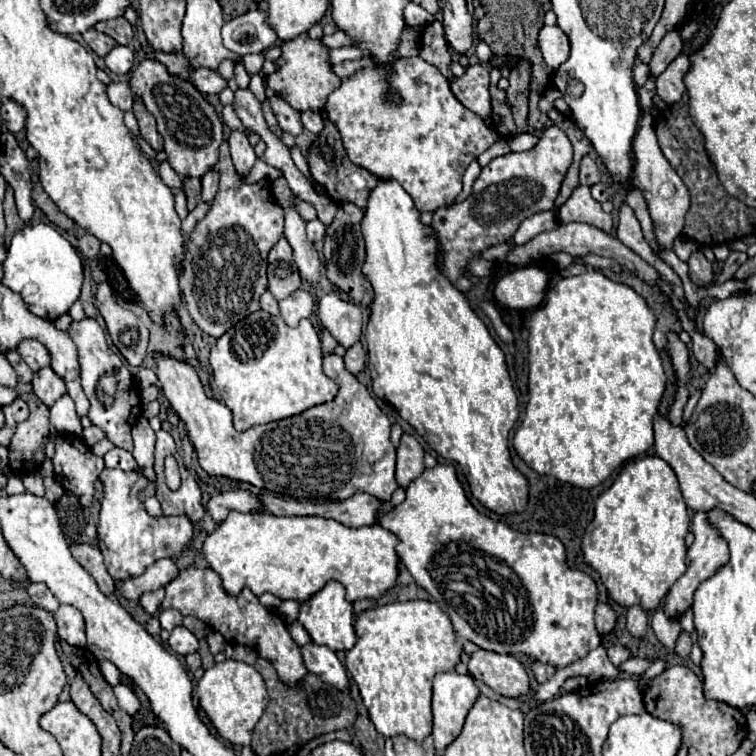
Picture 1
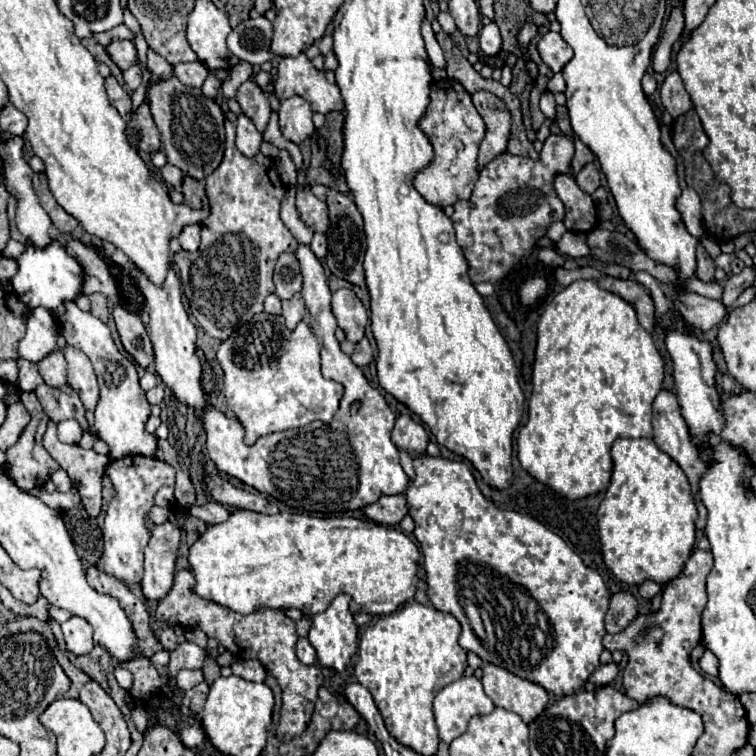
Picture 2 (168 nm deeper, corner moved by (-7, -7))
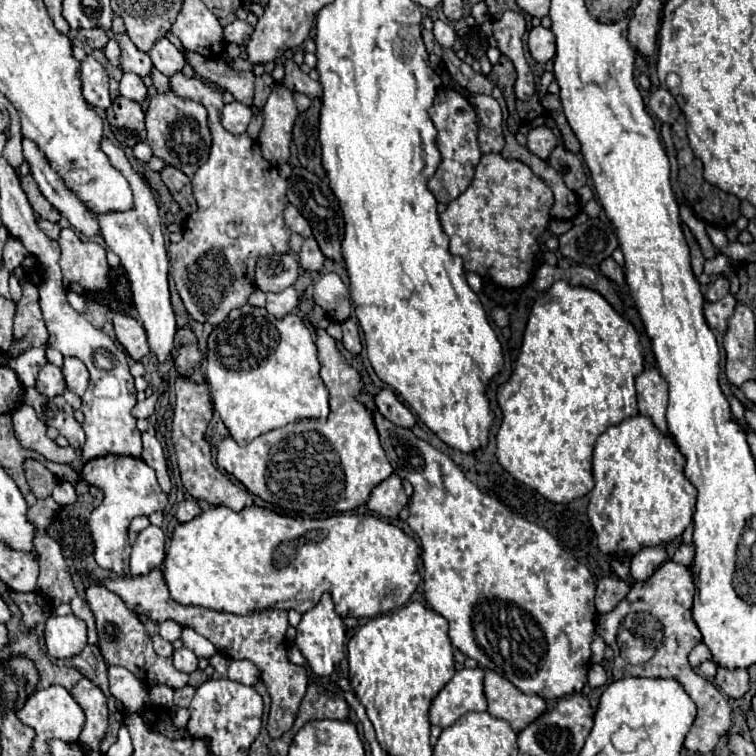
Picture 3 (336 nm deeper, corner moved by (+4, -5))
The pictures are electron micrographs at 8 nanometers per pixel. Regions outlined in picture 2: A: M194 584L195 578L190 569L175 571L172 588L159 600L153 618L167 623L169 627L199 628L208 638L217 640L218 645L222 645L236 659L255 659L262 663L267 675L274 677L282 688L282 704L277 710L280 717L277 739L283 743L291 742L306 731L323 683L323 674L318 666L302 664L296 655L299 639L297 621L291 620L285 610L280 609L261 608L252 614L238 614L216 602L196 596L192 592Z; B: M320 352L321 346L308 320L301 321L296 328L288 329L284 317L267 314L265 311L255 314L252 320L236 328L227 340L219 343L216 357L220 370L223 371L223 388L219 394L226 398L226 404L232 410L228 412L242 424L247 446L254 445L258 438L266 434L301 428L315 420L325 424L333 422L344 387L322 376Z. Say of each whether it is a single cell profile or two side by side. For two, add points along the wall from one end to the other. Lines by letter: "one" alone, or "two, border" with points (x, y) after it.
A: one
B: one

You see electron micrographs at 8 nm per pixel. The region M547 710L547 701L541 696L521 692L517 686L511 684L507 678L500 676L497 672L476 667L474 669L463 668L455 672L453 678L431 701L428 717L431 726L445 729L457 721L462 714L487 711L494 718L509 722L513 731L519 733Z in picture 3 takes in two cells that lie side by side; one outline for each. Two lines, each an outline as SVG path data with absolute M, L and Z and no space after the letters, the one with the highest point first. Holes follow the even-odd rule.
M463 668L441 688L430 704L428 717L431 726L445 729L462 714L486 711L484 669Z
M484 669L484 693L486 711L494 718L509 722L516 733L548 710L544 698L521 692L507 678L493 670Z

